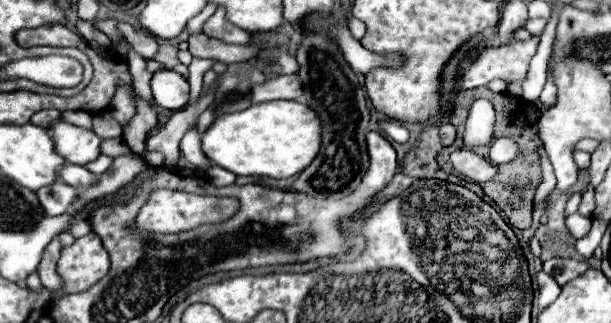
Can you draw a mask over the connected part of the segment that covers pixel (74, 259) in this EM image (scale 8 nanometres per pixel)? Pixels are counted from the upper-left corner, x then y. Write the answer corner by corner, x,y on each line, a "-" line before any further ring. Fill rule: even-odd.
94,232
76,238
74,244
62,248
62,258
58,260
58,274
64,278
66,294
94,286
108,274
108,268
108,252

